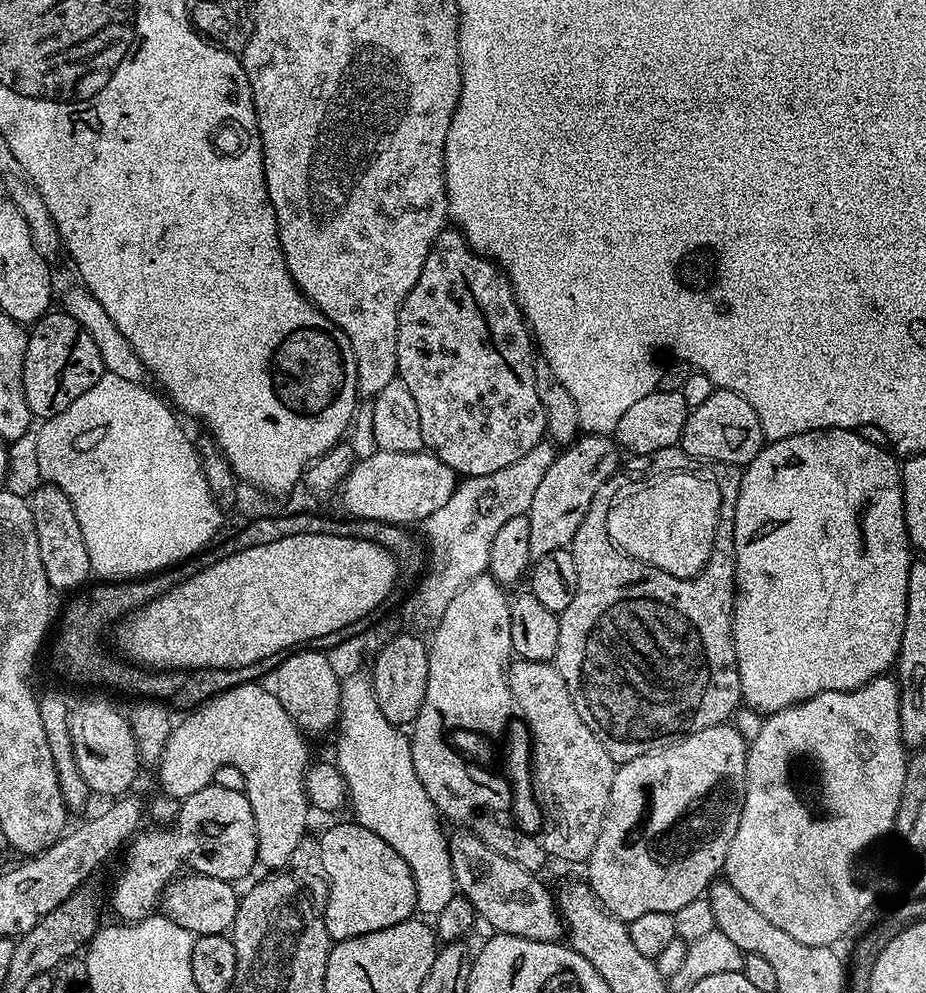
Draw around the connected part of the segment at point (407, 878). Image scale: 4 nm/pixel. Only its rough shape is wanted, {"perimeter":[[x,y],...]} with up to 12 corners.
{"perimeter":[[349,822],[318,839],[333,941],[413,919],[410,866]]}

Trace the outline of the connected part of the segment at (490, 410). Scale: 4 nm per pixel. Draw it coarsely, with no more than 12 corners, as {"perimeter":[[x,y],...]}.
{"perimeter":[[452,226],[406,294],[396,371],[464,478],[547,416],[512,283]]}

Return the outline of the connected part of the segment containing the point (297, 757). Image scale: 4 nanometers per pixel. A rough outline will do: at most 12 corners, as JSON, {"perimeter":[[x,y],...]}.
{"perimeter":[[260,682],[185,715],[158,765],[178,801],[234,766],[256,859],[306,838],[309,737]]}

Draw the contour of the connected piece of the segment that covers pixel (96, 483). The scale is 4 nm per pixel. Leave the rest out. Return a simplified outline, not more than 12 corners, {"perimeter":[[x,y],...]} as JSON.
{"perimeter":[[105,372],[36,432],[97,577],[220,528],[193,437]]}

